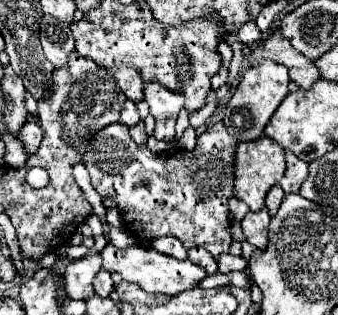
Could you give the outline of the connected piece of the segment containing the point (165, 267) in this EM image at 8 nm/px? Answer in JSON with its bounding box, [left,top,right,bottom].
[101,245,205,295]

